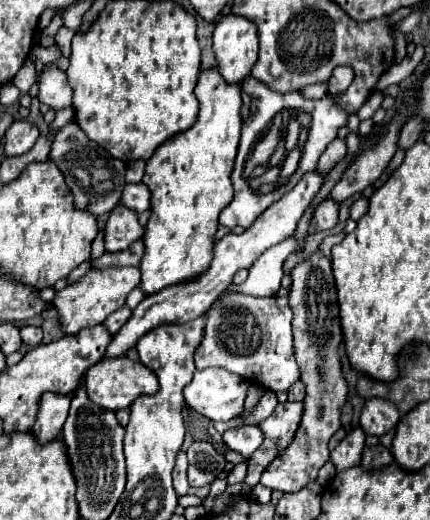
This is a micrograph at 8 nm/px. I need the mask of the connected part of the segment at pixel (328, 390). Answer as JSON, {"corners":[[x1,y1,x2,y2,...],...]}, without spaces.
{"corners":[[319,249,311,253,305,261,297,263,291,271,293,285,289,295,289,305,293,309,293,337,295,337,295,357,301,367,301,381,307,385,305,413,293,443,279,455,261,475,261,485,279,489,283,493,295,493,303,489,309,481,317,479,317,471,329,461,329,439,341,427,339,415,347,399,347,383,341,375,341,361,337,347,341,343,341,323,337,309,337,289,331,271,331,259]]}

